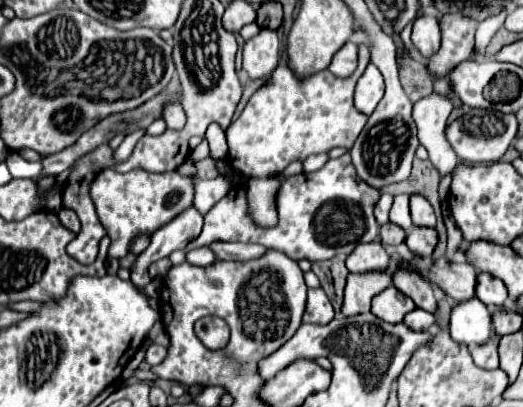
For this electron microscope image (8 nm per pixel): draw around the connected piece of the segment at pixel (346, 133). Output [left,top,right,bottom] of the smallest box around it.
[228,44,368,228]

